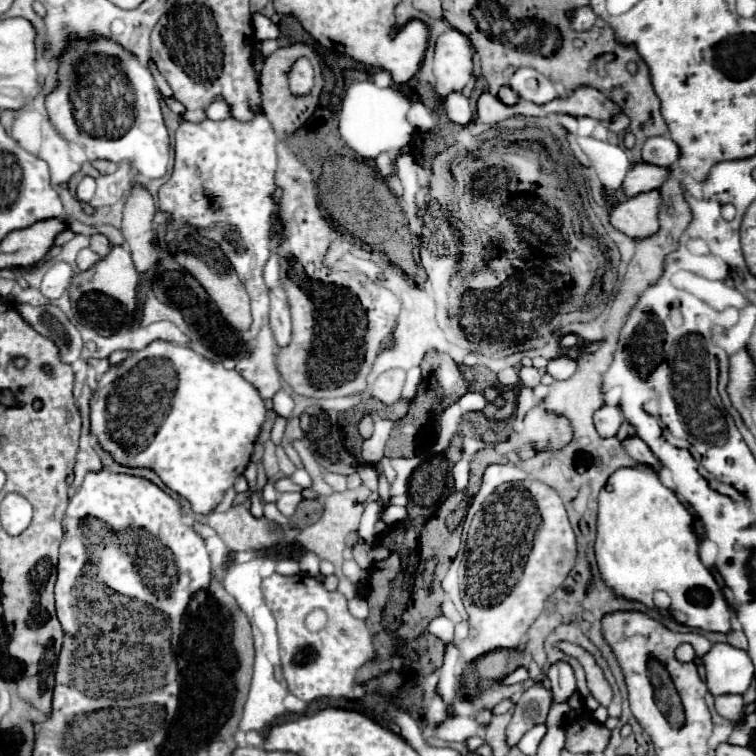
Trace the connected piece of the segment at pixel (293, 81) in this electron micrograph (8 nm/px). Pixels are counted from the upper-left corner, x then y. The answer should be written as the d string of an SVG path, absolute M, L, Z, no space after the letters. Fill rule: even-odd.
M299 59L289 71L289 87L295 95L305 95L313 87L313 67L309 59Z

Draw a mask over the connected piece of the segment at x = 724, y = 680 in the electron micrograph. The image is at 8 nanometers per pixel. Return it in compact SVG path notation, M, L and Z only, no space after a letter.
M715 643L703 655L707 671L707 687L711 695L745 693L753 681L753 663L743 649L735 649L729 643Z

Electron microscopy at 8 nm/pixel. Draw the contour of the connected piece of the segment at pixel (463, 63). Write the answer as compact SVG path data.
M445 31L435 45L435 91L445 99L453 91L461 91L473 77L473 47L459 31Z

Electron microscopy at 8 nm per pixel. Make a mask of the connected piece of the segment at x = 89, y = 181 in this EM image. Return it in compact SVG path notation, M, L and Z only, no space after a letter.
M83 177L81 183L77 185L77 199L87 203L87 201L91 201L93 193L95 193L95 179L93 177Z

